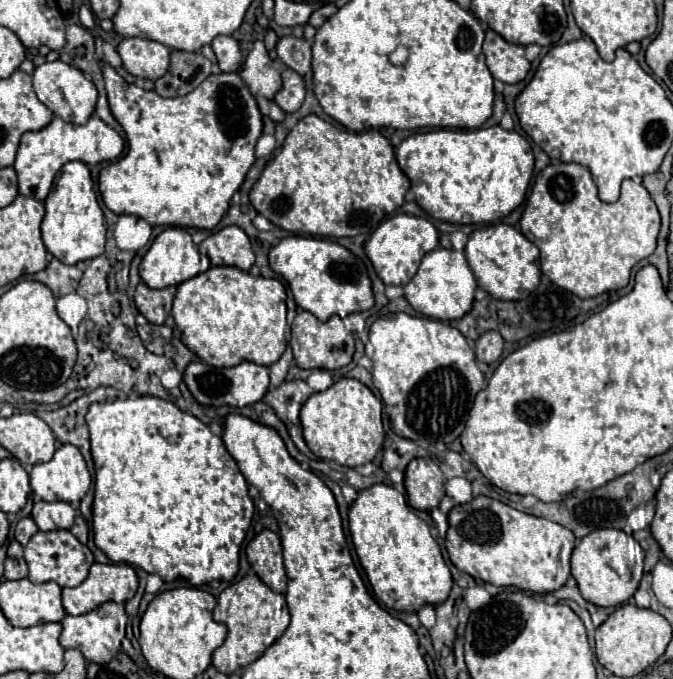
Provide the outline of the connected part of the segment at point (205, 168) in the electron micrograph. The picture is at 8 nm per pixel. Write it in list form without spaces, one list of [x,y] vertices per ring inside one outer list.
[[[102,64],[102,72],[110,112],[128,138],[126,156],[100,170],[98,190],[104,204],[114,214],[134,214],[152,226],[212,230],[226,214],[232,194],[240,188],[246,172],[256,160],[254,146],[262,134],[262,116],[254,96],[248,92],[248,86],[238,74],[210,74],[190,94],[180,98],[162,98],[154,90],[146,91],[128,84],[112,66]]]

